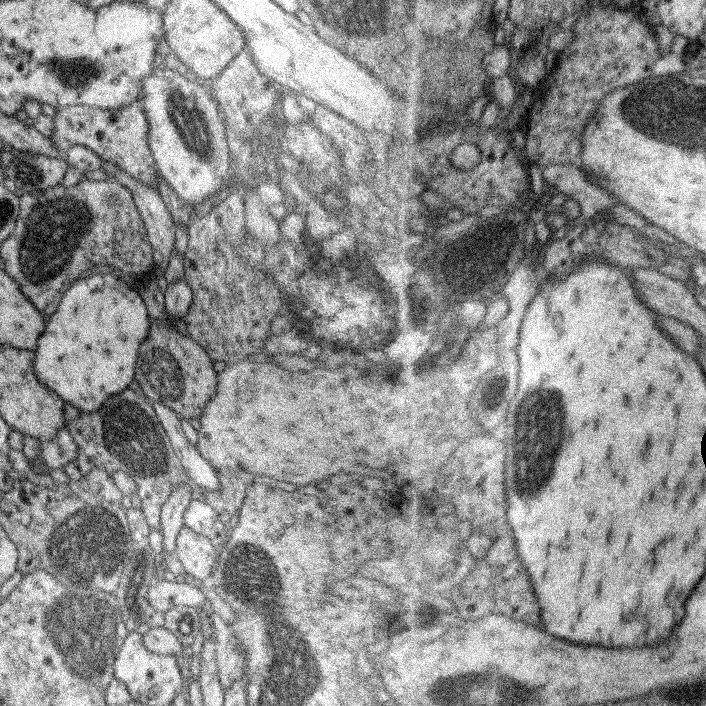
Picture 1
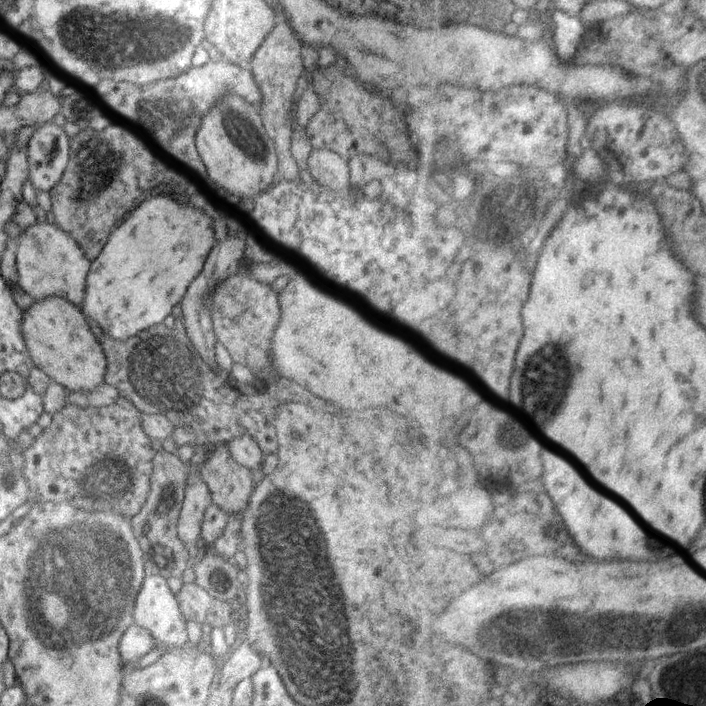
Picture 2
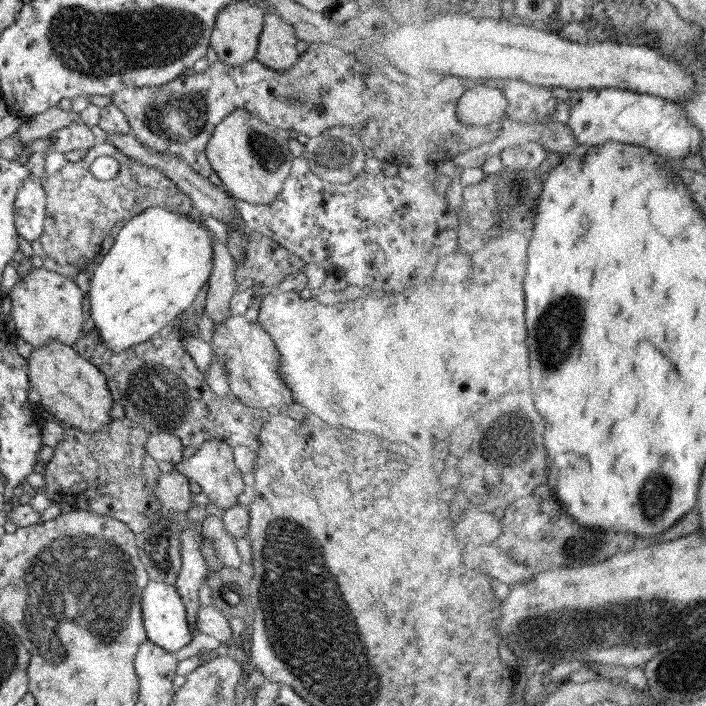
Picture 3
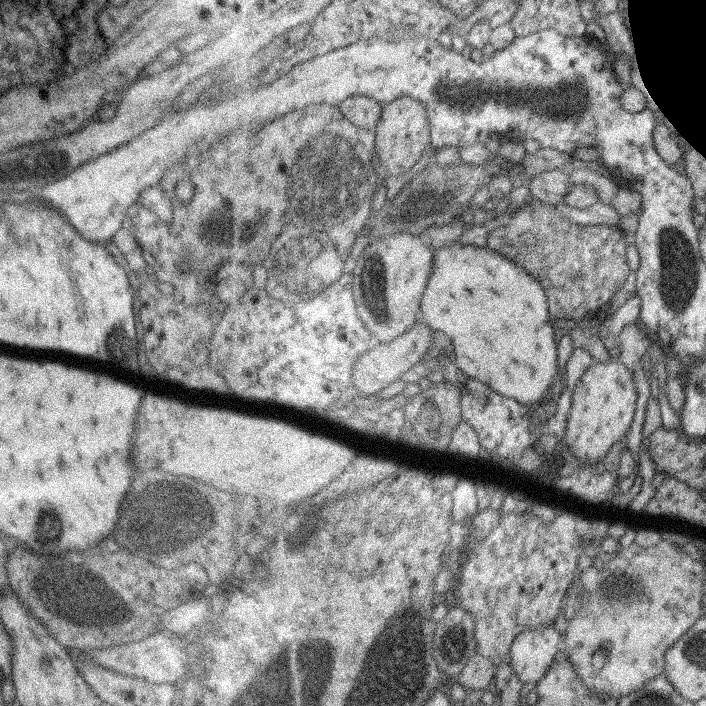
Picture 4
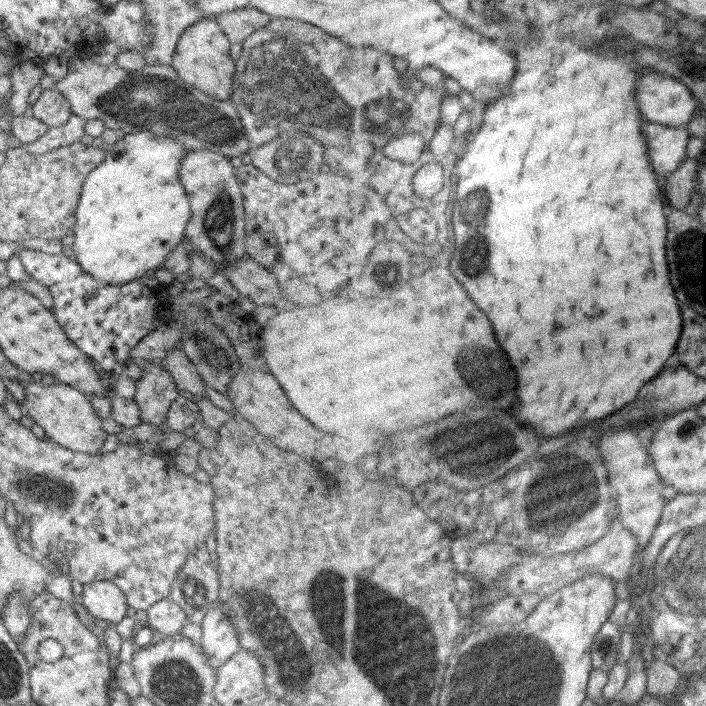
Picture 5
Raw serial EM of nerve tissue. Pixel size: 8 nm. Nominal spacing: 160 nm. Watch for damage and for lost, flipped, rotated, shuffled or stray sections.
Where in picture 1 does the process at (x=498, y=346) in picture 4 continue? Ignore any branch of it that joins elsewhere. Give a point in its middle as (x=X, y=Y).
(x=92, y=348)

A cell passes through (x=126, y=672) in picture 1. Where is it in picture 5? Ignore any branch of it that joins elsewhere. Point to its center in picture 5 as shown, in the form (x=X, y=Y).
(x=101, y=599)

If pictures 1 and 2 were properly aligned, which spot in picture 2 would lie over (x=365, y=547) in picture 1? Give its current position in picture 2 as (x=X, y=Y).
(x=387, y=485)

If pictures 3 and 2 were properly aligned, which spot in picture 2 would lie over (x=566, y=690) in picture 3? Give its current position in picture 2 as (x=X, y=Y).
(x=559, y=694)

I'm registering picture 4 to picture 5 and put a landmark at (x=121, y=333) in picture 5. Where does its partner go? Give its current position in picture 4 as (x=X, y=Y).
(x=500, y=440)

